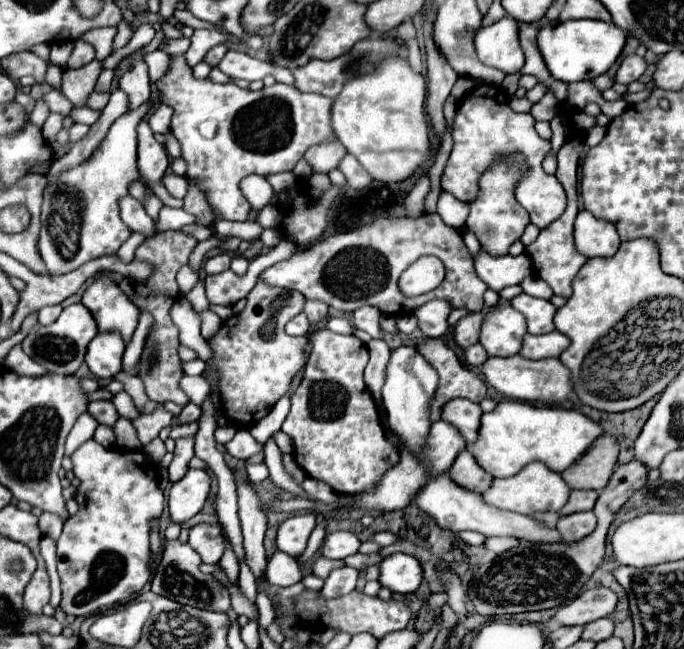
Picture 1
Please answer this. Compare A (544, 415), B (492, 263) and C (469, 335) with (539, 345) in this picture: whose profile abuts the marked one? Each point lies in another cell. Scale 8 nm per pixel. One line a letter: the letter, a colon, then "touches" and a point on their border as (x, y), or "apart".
A: apart
B: apart
C: apart

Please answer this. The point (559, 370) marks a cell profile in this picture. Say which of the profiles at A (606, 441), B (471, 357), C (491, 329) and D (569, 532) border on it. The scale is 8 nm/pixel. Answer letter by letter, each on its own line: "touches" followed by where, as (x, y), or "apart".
A: apart
B: touches (484, 361)
C: touches (504, 356)
D: apart

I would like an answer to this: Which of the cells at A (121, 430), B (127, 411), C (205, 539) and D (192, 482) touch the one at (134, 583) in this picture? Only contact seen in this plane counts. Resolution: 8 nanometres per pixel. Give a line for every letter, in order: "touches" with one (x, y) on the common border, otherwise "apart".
A: touches (128, 449)
B: apart
C: apart
D: touches (166, 502)

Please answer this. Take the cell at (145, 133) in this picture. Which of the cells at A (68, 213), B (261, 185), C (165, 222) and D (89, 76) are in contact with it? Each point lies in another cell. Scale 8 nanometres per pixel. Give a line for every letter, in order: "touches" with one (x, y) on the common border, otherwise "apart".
A: touches (137, 142)
B: apart
C: touches (172, 207)
D: apart

